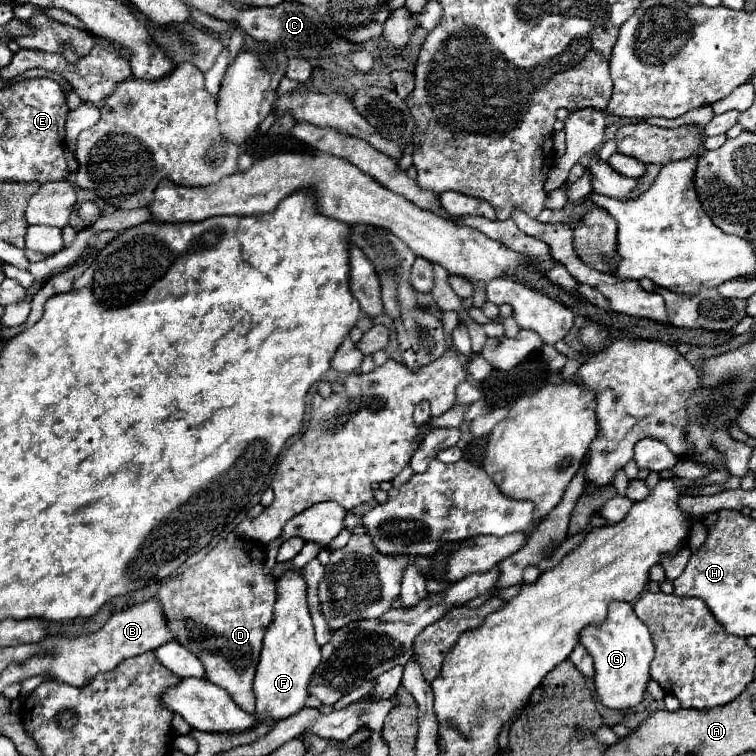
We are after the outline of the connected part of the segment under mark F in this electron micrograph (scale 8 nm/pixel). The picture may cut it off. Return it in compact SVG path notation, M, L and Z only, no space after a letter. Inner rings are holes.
M285 569L285 573L275 579L275 585L277 585L277 601L273 609L273 621L263 637L263 651L259 657L255 685L253 685L253 691L257 697L257 721L261 721L265 713L269 713L275 721L297 713L305 705L305 699L309 697L309 689L307 689L309 677L313 675L313 669L321 661L321 647L315 641L315 629L313 629L313 621L311 621L311 613L307 605L307 585L305 585L301 571Z

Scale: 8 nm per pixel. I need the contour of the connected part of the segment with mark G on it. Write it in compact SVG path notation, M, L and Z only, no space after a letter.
M611 601L609 615L599 627L585 627L581 645L589 649L595 665L595 691L599 701L609 709L631 709L645 699L649 675L649 663L655 657L655 647L647 625L635 615L633 607L625 601Z

